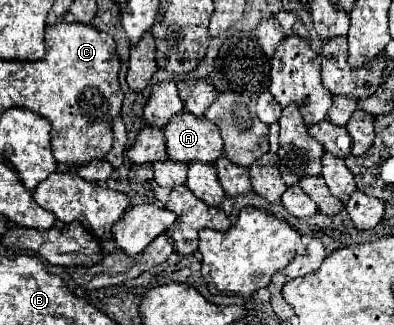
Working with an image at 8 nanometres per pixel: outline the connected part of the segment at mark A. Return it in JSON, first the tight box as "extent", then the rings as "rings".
{"extent":[164,111,222,163],"rings":[[[180,111],[164,127],[168,157],[190,163],[214,163],[222,155],[220,129],[206,117],[196,117],[190,111]]]}

